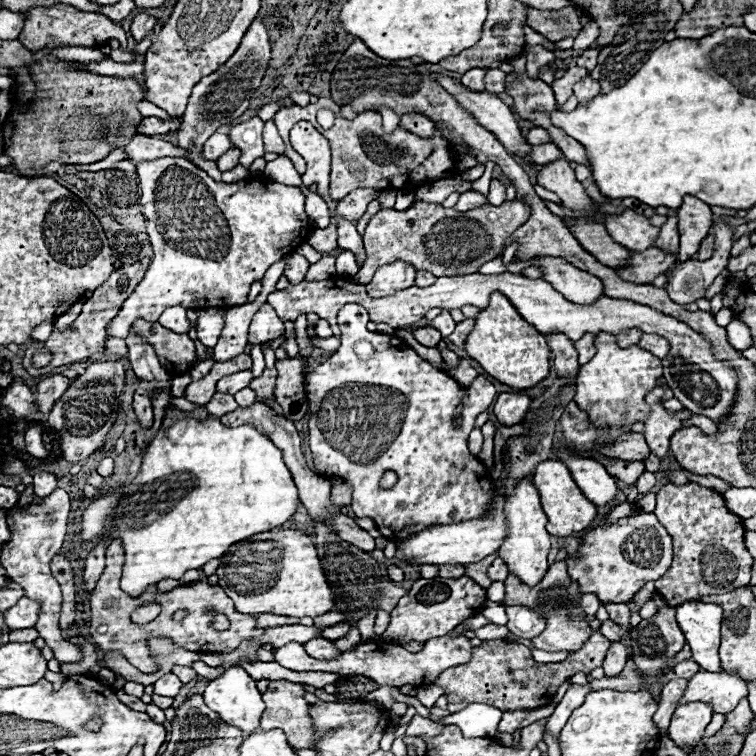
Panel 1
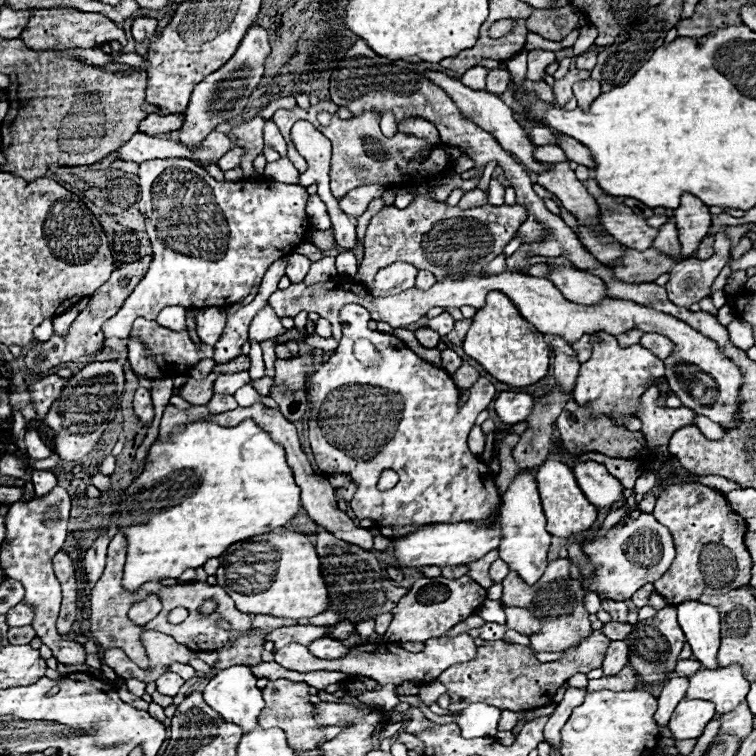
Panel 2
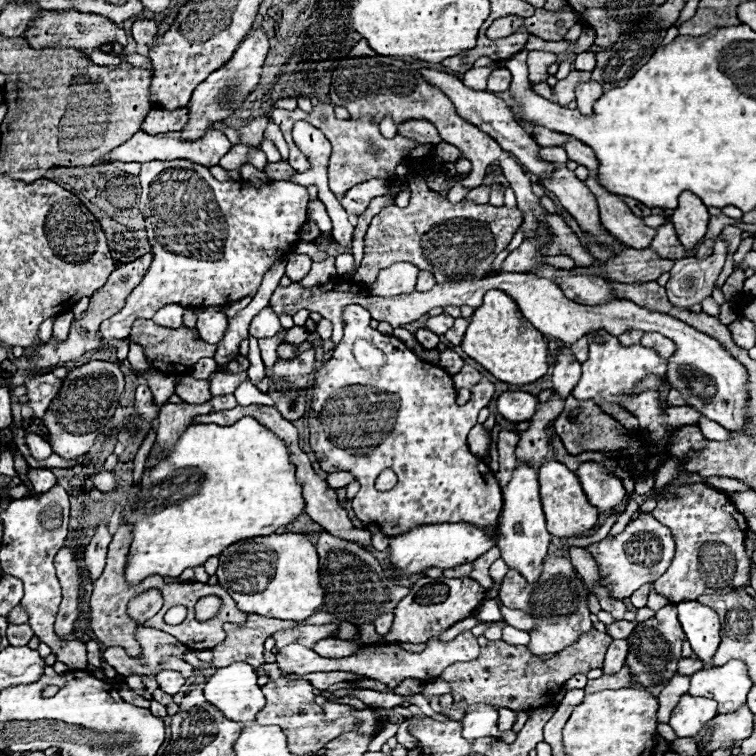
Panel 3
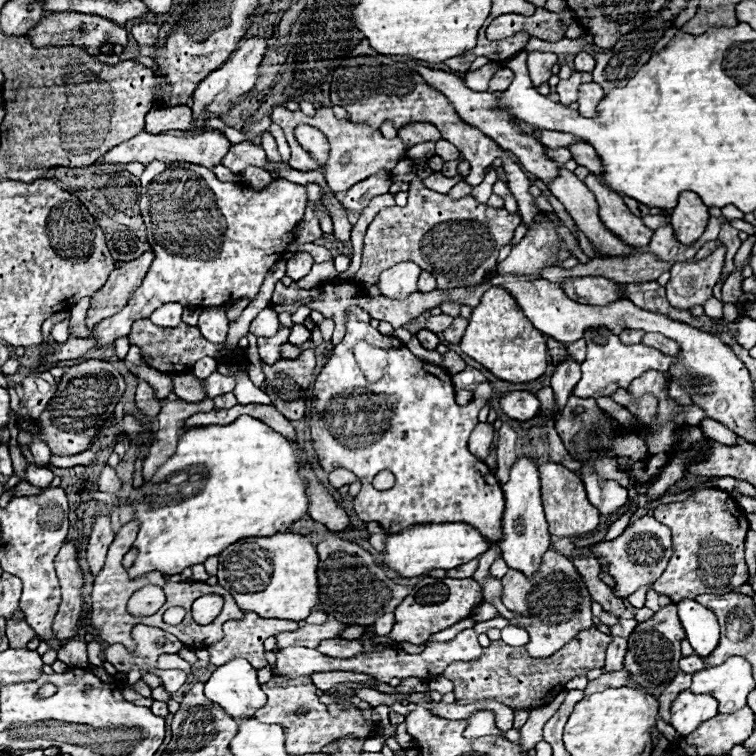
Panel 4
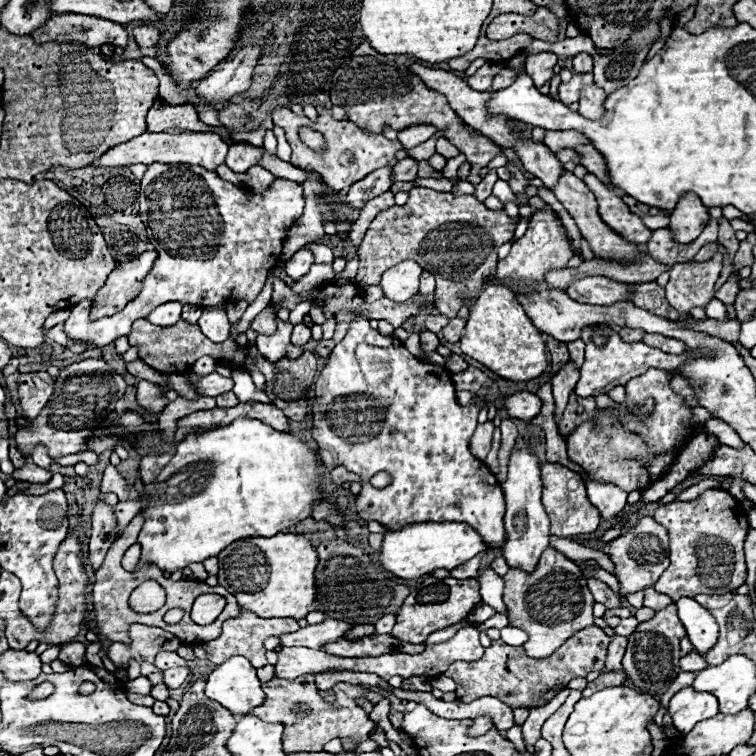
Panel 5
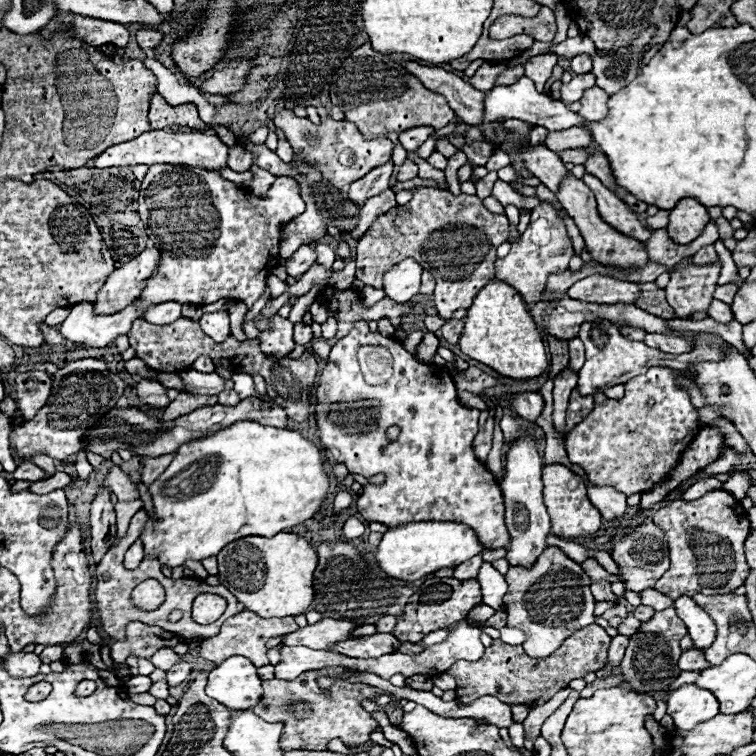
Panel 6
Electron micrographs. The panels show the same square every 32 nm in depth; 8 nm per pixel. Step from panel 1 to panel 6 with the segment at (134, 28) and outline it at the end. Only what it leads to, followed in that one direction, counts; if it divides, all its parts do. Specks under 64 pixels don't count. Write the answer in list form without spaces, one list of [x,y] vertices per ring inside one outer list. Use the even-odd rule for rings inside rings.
[[[140,28],[140,30],[136,30],[136,40],[138,40],[140,48],[154,48],[160,44],[162,32],[158,32],[156,28]]]

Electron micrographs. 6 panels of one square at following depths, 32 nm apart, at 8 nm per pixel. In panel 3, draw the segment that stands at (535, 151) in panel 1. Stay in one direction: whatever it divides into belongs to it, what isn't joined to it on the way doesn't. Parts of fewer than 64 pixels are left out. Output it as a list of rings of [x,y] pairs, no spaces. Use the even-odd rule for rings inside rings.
[[[544,146],[544,148],[540,148],[540,154],[538,154],[542,160],[546,160],[546,162],[556,162],[556,164],[564,164],[564,162],[568,162],[568,156],[566,156],[566,150],[564,148],[560,148],[560,146],[556,146],[556,148],[552,148],[552,146]]]

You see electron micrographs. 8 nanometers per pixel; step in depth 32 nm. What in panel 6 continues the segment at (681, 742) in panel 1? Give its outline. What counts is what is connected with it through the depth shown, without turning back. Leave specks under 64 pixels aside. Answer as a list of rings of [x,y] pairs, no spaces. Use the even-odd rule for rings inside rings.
[[[684,684],[670,692],[668,714],[680,730],[692,730],[698,722],[709,720],[718,713],[719,703],[708,690],[700,690],[694,684]]]

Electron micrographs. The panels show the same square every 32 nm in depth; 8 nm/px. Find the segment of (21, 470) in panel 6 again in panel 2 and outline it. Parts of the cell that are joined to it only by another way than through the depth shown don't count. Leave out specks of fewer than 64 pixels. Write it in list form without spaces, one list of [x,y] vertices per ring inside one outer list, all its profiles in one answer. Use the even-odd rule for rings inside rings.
[[[34,470],[32,472],[32,486],[34,486],[36,496],[48,494],[56,486],[56,476],[52,472],[48,472],[48,470]]]

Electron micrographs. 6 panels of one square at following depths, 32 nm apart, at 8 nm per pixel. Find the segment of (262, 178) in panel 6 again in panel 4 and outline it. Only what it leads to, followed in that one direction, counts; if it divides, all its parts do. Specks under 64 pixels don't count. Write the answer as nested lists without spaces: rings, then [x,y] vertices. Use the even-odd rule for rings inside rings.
[[[256,166],[244,168],[242,176],[244,176],[244,182],[248,182],[252,188],[258,188],[258,190],[264,188],[264,186],[268,186],[268,184],[272,182],[272,176],[270,176],[266,170],[256,168]]]

